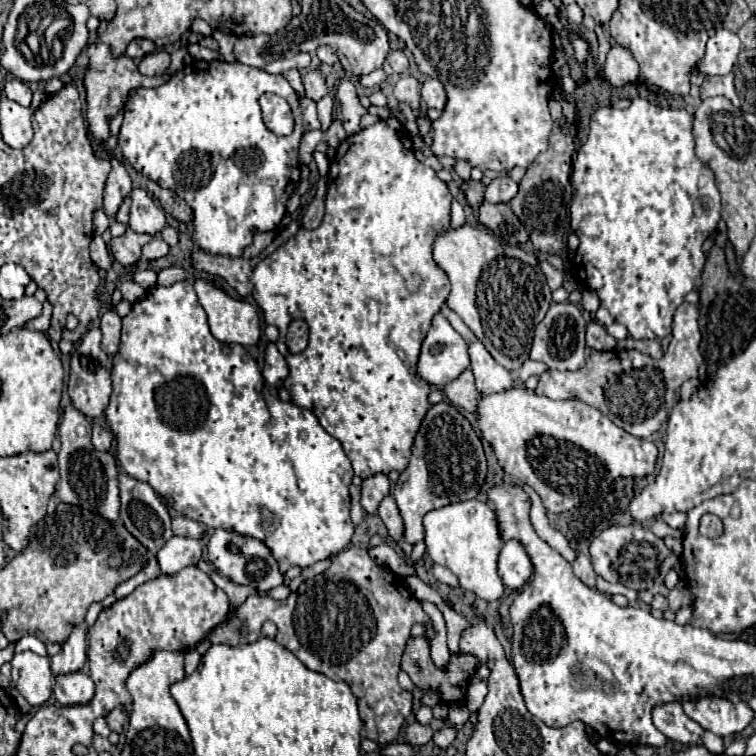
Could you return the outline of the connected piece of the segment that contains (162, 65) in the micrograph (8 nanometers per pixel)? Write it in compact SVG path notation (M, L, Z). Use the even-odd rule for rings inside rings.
M155 52L145 56L139 62L139 72L145 76L161 76L169 66L169 54L167 52Z

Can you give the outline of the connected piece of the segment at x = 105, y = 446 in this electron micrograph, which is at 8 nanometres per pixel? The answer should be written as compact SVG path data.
M95 424L93 426L93 446L97 450L109 450L111 444L113 444L113 434L105 426Z

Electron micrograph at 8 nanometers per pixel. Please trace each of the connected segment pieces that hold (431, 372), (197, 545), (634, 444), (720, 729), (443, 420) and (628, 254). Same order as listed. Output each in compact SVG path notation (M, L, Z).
M437 312L427 338L421 346L417 374L439 390L455 380L469 364L469 346L459 332L453 330L449 320Z
M207 534L201 540L185 538L185 536L173 536L159 552L157 562L161 568L161 574L175 576L187 566L197 566L201 558L201 548L207 544Z
M515 386L509 392L483 396L479 400L477 414L479 414L479 428L485 436L485 440L491 442L491 446L495 448L501 468L515 480L529 484L541 496L547 512L553 512L553 514L569 512L571 508L579 506L583 500L589 500L603 488L611 486L611 482L615 478L645 476L655 468L657 446L653 442L629 436L625 430L617 428L605 414L601 414L597 408L585 404L577 396L567 398L567 400L549 400L545 396L537 396L535 392Z
M721 698L685 702L683 710L701 728L721 738L743 732L753 720L753 710L747 704L731 704L729 700Z
M447 402L433 404L415 436L413 458L409 462L409 468L401 472L401 478L393 492L405 522L405 540L409 544L415 544L425 538L423 516L427 512L453 502L477 498L477 494L485 486L487 474L489 470L483 444L471 428L469 420Z
M635 98L627 110L615 110L611 106L605 106L605 108L599 108L593 112L589 138L581 146L581 150L577 152L577 160L573 162L571 184L575 188L575 196L571 200L571 228L579 236L579 242L581 242L575 252L575 266L579 268L579 274L585 276L585 286L589 290L597 292L601 306L605 310L609 310L613 320L623 324L629 330L631 338L635 338L635 340L643 340L643 338L661 340L671 334L675 310L683 304L683 298L687 292L699 290L699 286L701 286L701 270L705 264L705 254L701 250L701 244L717 228L717 224L721 220L721 196L719 196L715 174L705 162L701 162L697 158L693 148L695 148L693 116L687 110L661 108L643 98Z

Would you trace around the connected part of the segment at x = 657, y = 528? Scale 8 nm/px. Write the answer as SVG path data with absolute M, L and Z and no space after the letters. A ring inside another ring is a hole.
M657 519L650 527L651 531L659 538L665 538L666 536L672 536L675 538L682 538L684 528L674 529L671 528L664 521Z

